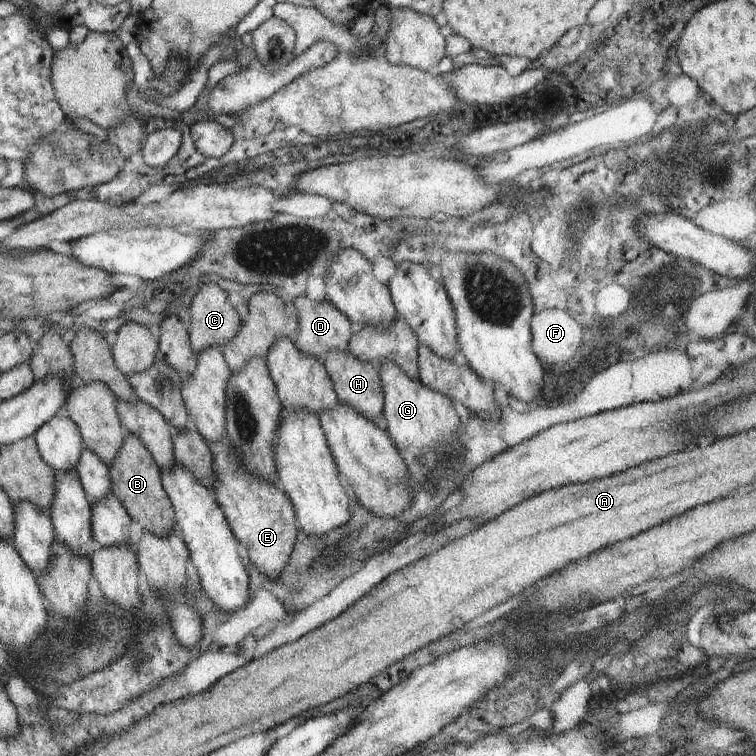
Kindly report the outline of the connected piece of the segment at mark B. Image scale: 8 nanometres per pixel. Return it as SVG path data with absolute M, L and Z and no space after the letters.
M132 434L126 436L122 448L118 448L118 454L114 456L114 462L110 464L109 471L112 494L120 501L133 521L160 538L166 538L170 530L176 529L174 507L162 486L161 472L140 439Z

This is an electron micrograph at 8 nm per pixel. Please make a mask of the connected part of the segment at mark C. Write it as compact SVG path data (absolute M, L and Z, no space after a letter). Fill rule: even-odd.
M214 282L202 284L202 288L198 288L198 292L192 296L190 310L191 320L188 333L192 350L196 355L212 346L222 348L226 342L230 342L238 334L238 328L240 328L238 311L228 301L226 292Z

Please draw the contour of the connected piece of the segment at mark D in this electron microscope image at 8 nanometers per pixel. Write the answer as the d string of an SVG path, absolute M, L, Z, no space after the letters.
M307 295L298 296L293 303L299 316L297 317L298 330L291 340L300 352L306 352L306 354L318 358L320 364L323 364L326 351L340 350L340 352L344 352L344 350L348 350L348 342L354 334L355 326L334 304L328 300L322 300L322 304L316 304Z

